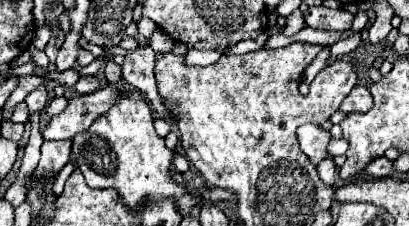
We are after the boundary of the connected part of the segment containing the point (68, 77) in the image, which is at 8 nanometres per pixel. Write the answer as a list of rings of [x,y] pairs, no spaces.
[[[44,69],[43,71],[44,78],[58,81],[61,85],[63,85],[64,83],[66,87],[74,87],[80,77],[78,71],[76,71],[75,69],[69,69],[62,73],[59,73],[57,71],[47,72],[46,69]]]

